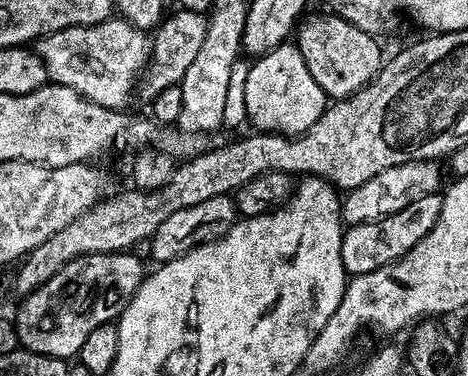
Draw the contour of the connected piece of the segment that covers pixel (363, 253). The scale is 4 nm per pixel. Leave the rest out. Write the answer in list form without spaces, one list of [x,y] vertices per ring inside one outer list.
[[[429,194],[420,196],[420,200],[412,200],[412,204],[387,218],[346,226],[342,236],[342,263],[347,275],[367,274],[407,254],[412,247],[420,244],[420,240],[424,240],[424,236],[428,236],[428,232],[432,232],[441,211],[441,197]]]

